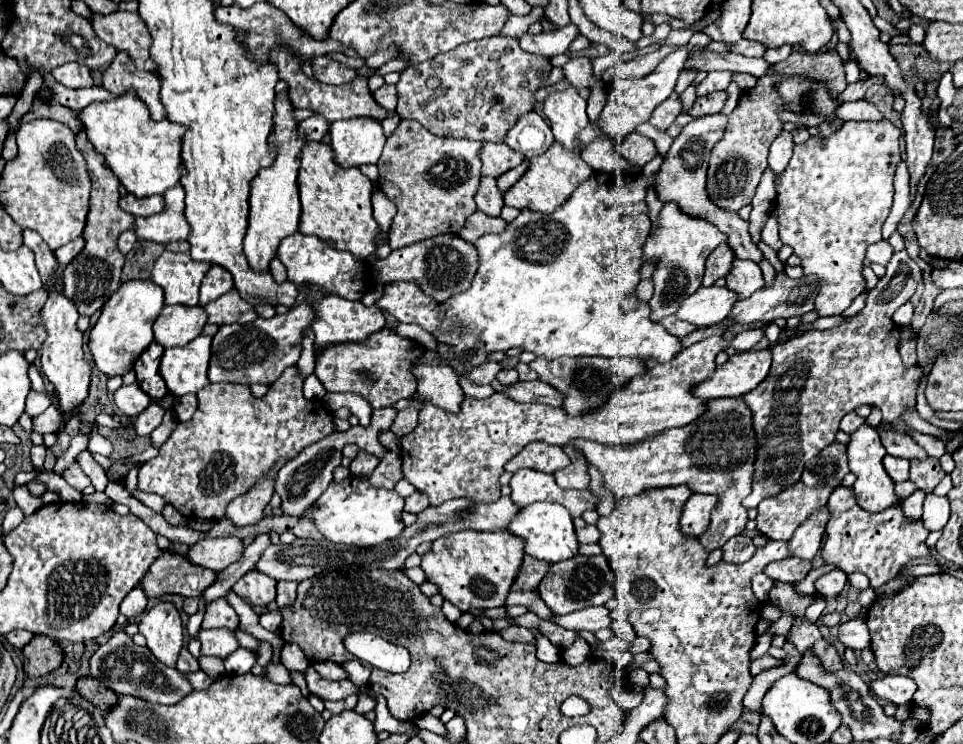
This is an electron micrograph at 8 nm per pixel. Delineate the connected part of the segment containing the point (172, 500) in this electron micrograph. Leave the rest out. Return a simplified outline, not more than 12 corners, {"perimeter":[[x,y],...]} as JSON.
{"perimeter":[[296,368],[254,398],[208,384],[138,472],[220,520],[278,458],[334,432]]}

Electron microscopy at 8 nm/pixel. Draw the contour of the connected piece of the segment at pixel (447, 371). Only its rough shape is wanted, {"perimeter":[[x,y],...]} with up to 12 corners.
{"perimeter":[[416,364],[420,402],[460,410],[464,392],[450,366]]}

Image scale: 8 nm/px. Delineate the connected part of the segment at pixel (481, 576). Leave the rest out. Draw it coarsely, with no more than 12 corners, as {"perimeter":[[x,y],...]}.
{"perimeter":[[506,530],[436,540],[422,570],[462,612],[506,606],[524,542]]}

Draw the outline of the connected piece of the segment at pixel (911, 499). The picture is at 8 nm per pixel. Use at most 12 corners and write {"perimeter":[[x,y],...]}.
{"perimeter":[[914,492],[902,500],[904,516],[908,520],[922,518],[924,496]]}

